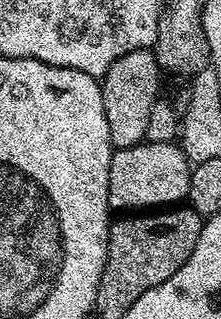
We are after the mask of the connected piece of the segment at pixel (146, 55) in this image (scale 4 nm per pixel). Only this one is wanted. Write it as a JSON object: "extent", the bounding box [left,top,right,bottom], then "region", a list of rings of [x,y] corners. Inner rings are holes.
{"extent":[100,47,162,148],"region":[[[143,47],[126,53],[110,65],[110,69],[100,83],[102,109],[106,109],[106,125],[110,125],[110,137],[113,148],[133,147],[145,142],[146,124],[150,118],[150,109],[161,98],[160,78],[162,72],[156,60],[155,50]]]}

